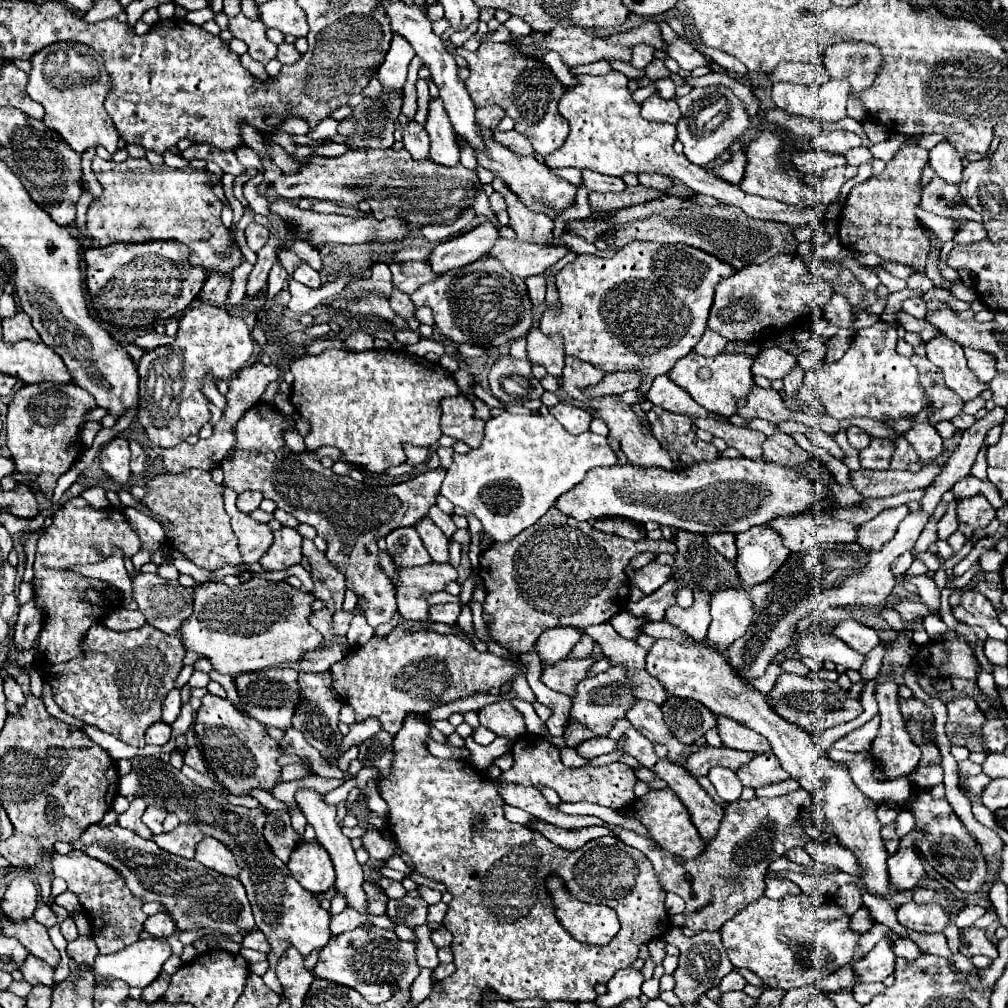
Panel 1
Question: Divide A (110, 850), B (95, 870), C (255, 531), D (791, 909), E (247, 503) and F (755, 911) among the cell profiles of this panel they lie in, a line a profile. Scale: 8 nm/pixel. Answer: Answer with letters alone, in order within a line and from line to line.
A
B
C
D F
E

